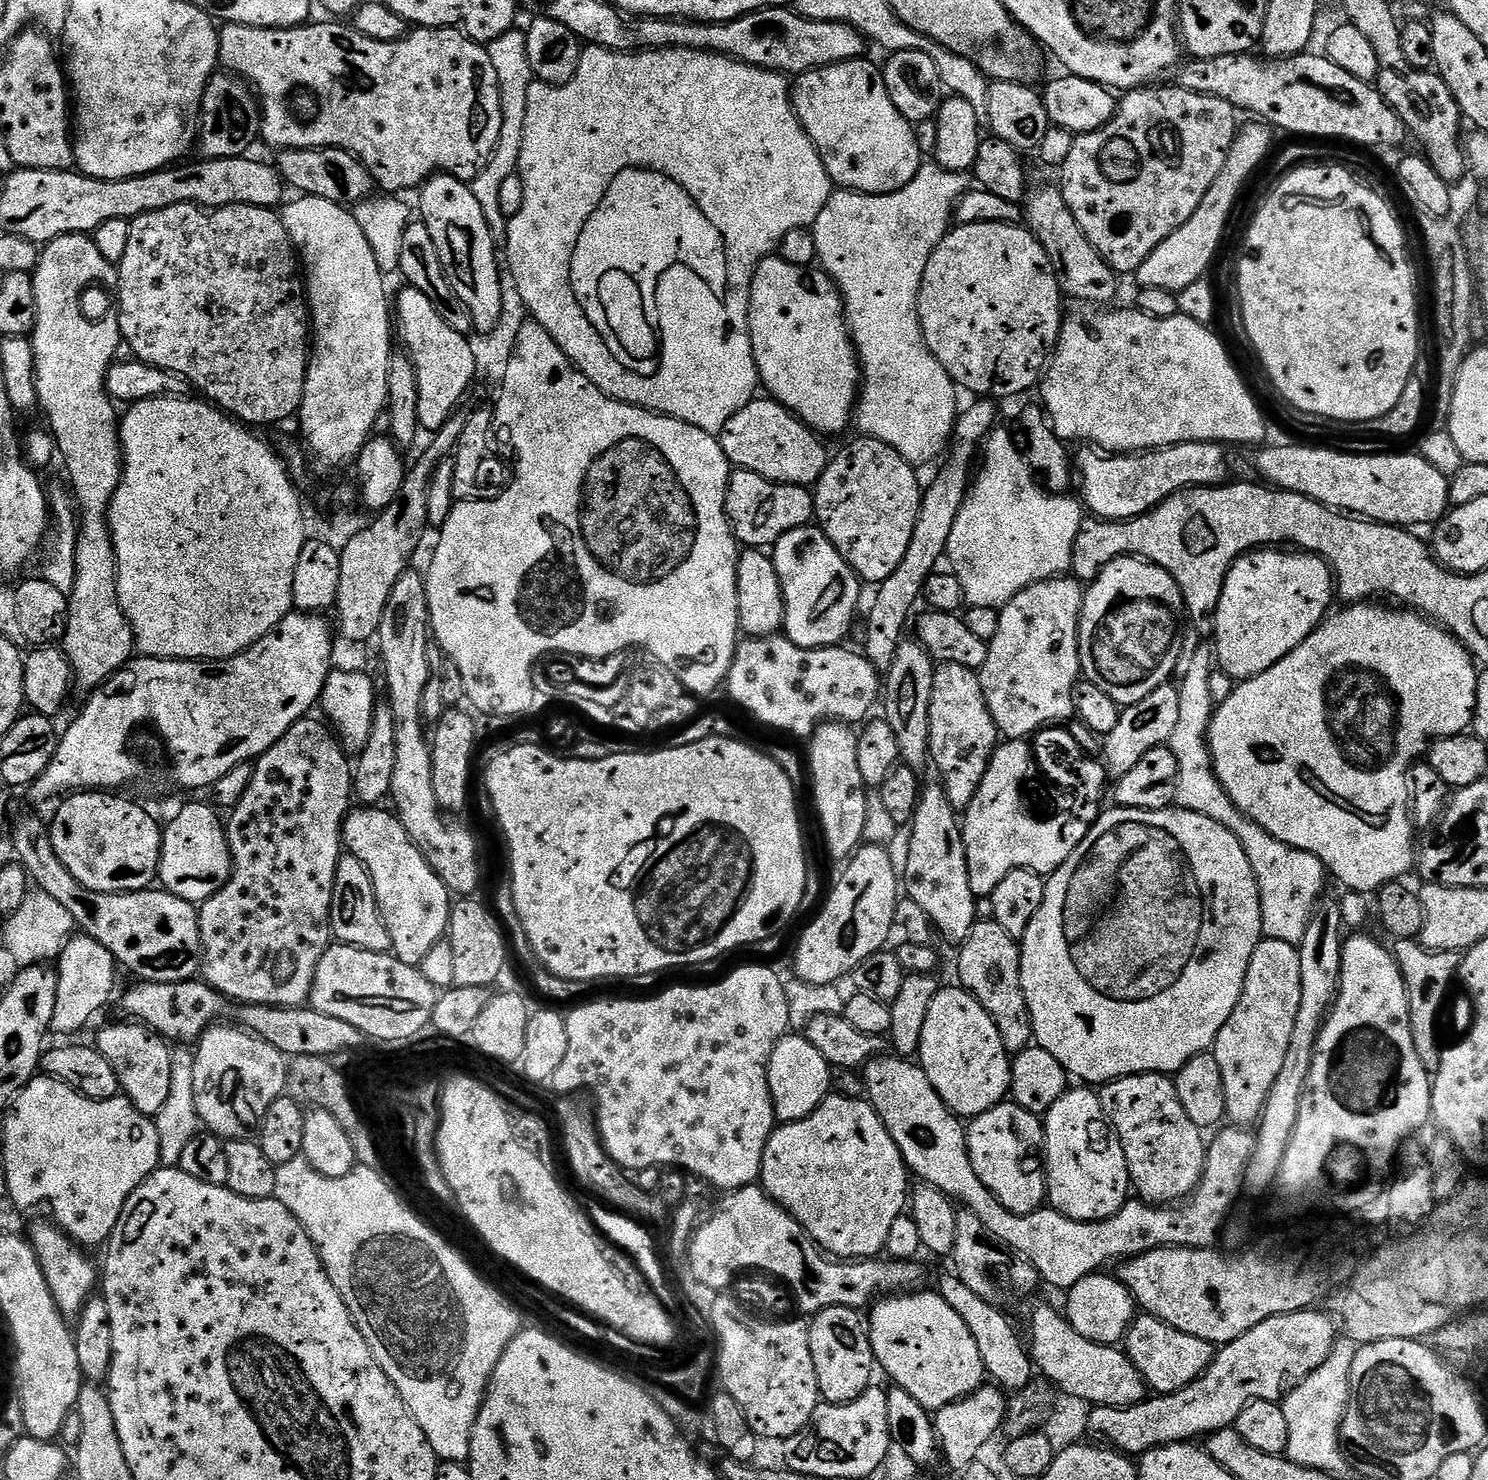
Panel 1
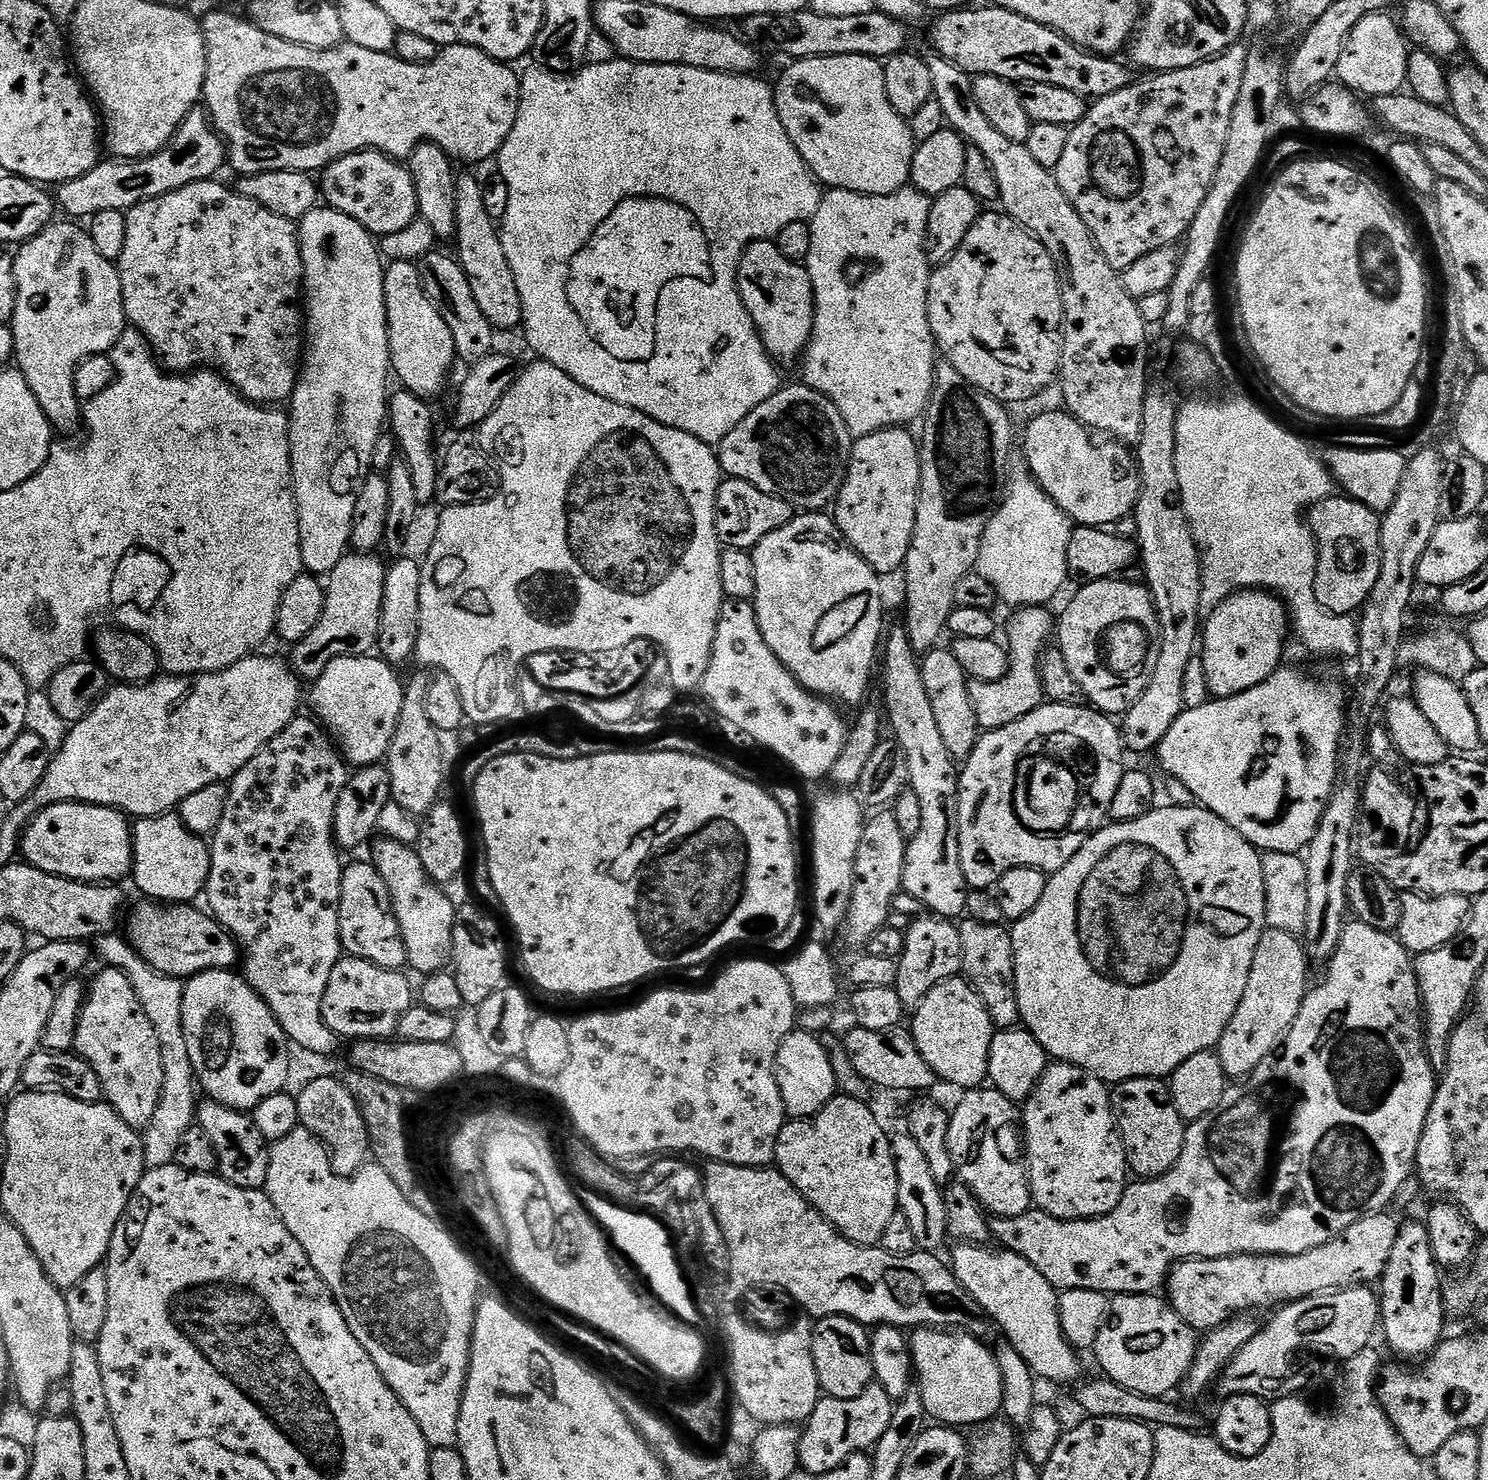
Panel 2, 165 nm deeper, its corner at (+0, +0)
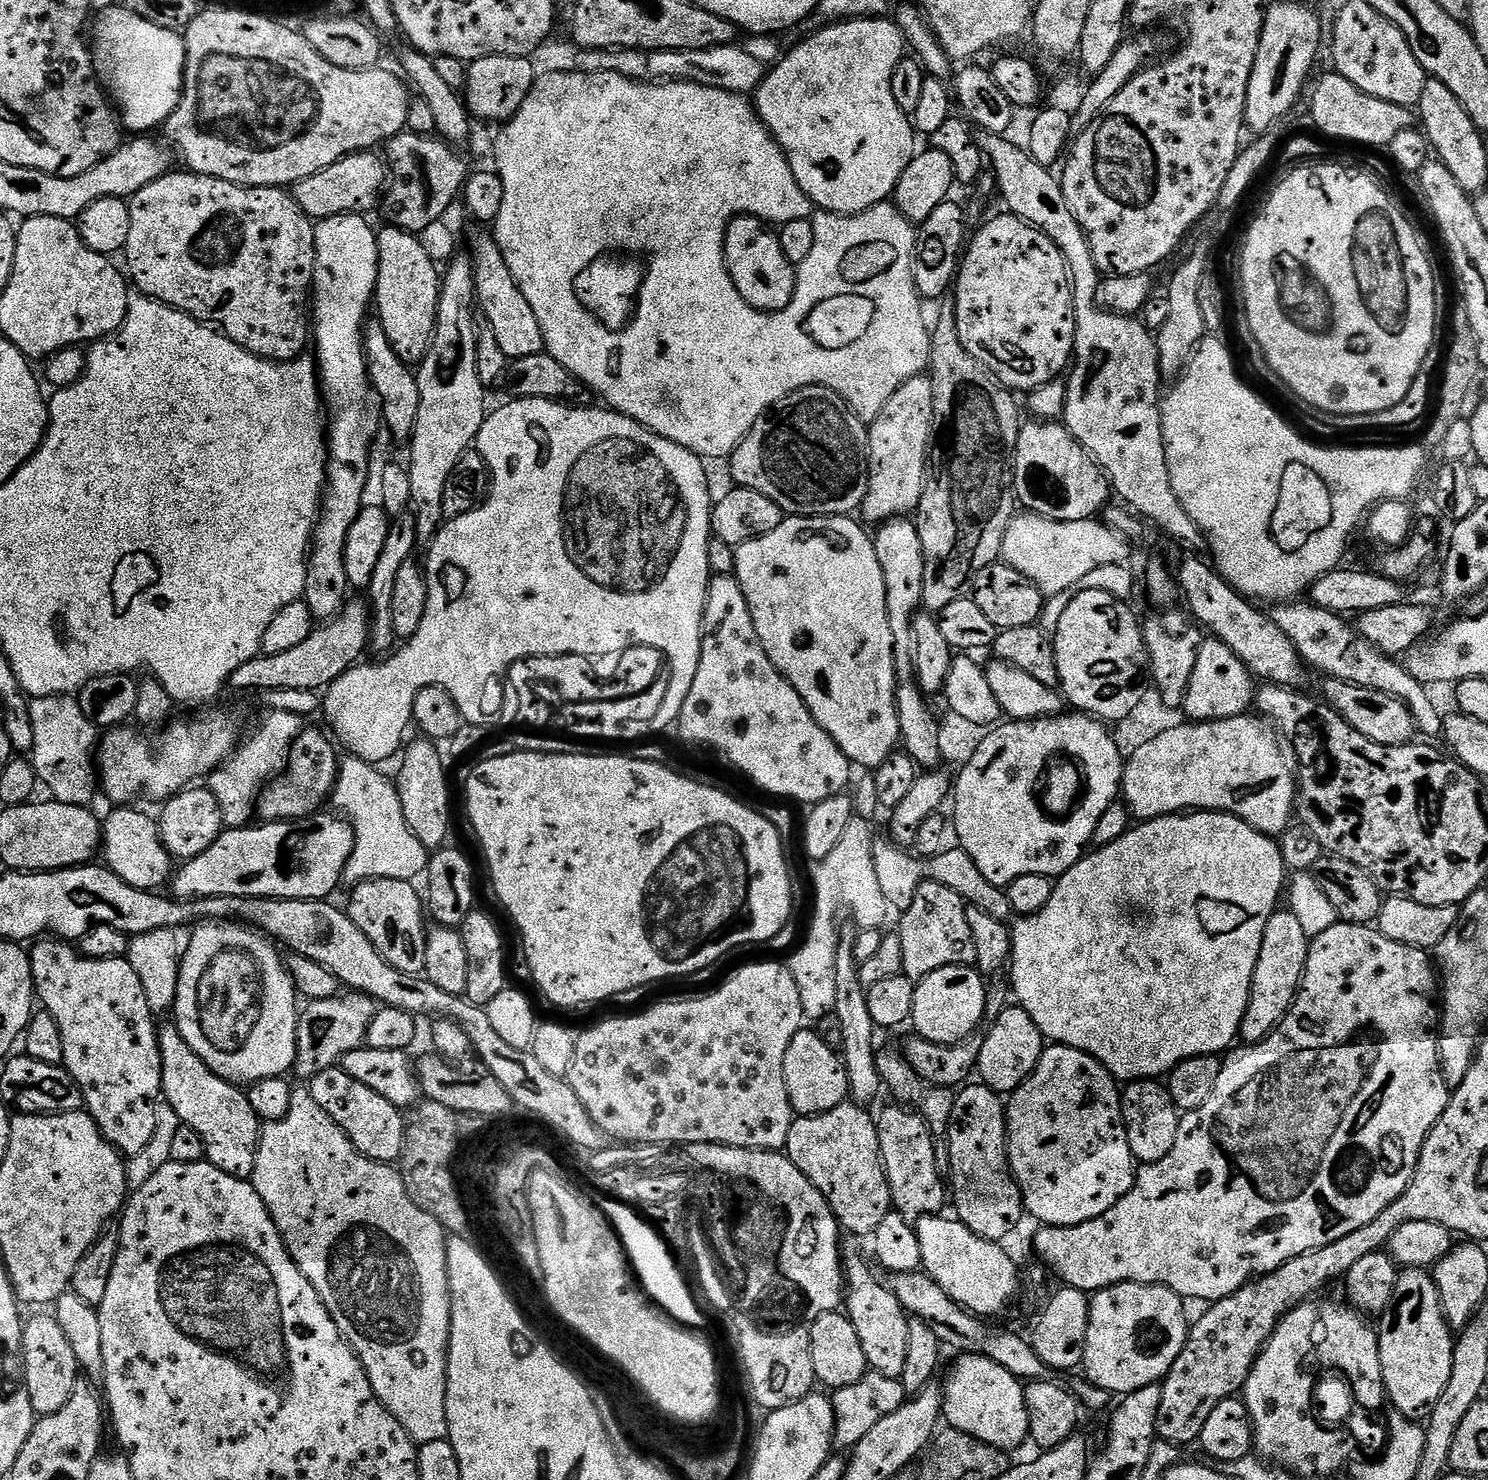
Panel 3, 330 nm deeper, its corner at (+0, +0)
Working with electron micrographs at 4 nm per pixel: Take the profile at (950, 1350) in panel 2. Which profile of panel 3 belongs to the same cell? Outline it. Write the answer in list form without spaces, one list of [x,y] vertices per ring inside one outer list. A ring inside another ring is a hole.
[[[964,1354],[952,1368],[948,1381],[943,1381],[943,1419],[947,1427],[956,1428],[962,1434],[970,1434],[990,1446],[1011,1453],[1012,1448],[1020,1448],[1029,1439],[1028,1411],[1024,1397],[1024,1384],[1002,1370],[998,1362],[985,1356]]]

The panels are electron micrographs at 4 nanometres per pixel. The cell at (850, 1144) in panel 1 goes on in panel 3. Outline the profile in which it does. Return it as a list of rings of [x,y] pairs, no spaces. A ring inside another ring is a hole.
[[[845,1102],[826,1114],[793,1119],[786,1145],[786,1155],[814,1182],[826,1198],[836,1222],[845,1233],[871,1237],[882,1220],[893,1211],[892,1195],[880,1156],[878,1130],[873,1113]]]

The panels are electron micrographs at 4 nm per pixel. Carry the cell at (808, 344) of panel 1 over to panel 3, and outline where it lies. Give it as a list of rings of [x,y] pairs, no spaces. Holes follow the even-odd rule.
[[[738,216],[731,220],[724,231],[724,261],[738,294],[742,294],[750,306],[760,312],[781,312],[794,298],[796,268],[788,261],[786,254],[782,254],[779,235],[775,231],[768,232],[768,227],[765,221],[756,216]]]

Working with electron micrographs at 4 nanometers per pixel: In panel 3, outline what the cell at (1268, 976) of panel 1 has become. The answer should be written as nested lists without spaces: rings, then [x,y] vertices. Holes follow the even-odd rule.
[[[1277,910],[1272,913],[1270,922],[1266,922],[1262,950],[1254,966],[1250,1002],[1240,1027],[1239,1039],[1245,1045],[1257,1044],[1259,1040],[1265,1040],[1292,1009],[1292,1003],[1296,1001],[1296,994],[1300,990],[1300,979],[1304,976],[1309,943],[1310,938],[1306,930],[1302,930],[1298,918],[1294,918],[1292,912]]]

